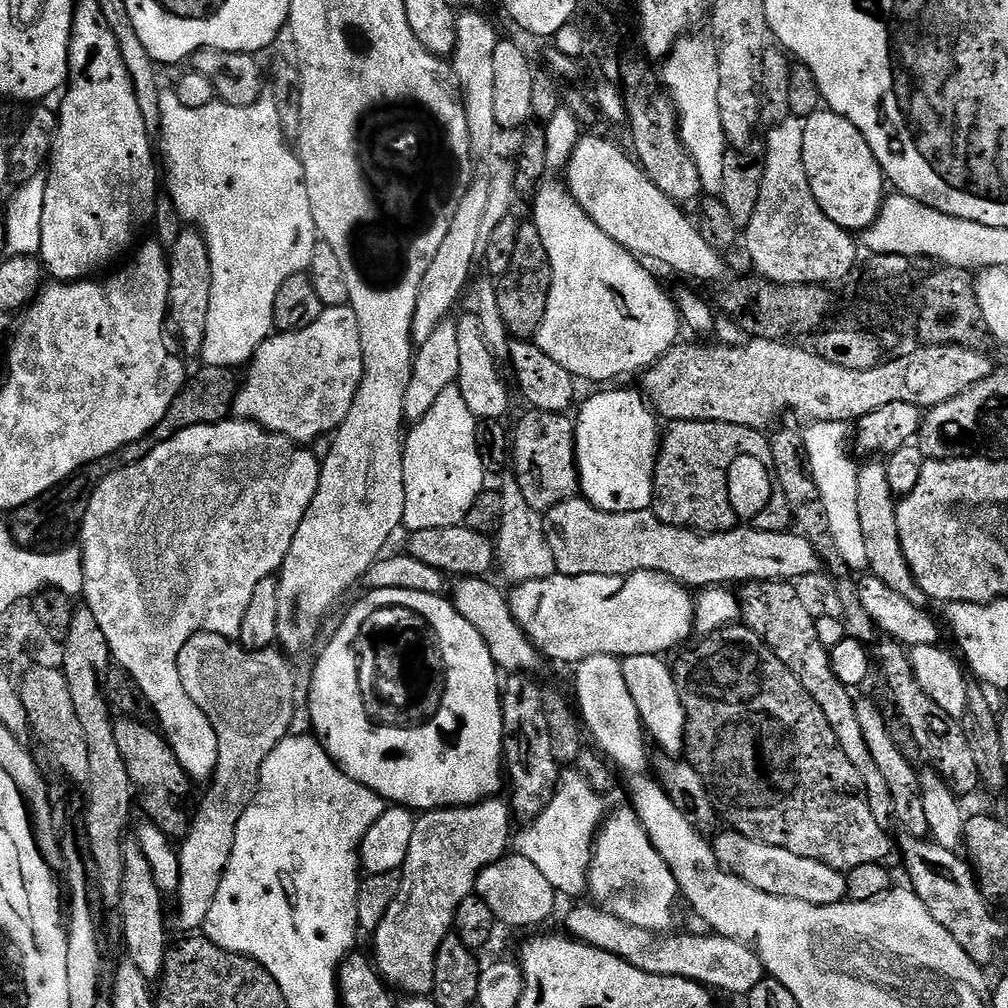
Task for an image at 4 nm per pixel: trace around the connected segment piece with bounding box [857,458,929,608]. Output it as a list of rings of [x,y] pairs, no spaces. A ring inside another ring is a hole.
[[[876,458],[869,459],[864,462],[868,464],[861,463],[857,470],[859,525],[862,526],[863,545],[866,546],[866,568],[871,575],[882,578],[882,582],[886,582],[886,586],[890,586],[890,590],[902,594],[902,598],[906,598],[914,606],[924,608],[929,603],[928,595],[918,586],[918,582],[906,562],[906,554],[902,554],[902,542],[898,538],[898,518],[896,517],[898,497],[890,490],[890,478],[886,476],[886,463],[878,461],[879,459]]]

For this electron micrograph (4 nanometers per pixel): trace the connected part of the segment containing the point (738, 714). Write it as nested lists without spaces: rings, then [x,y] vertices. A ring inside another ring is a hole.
[[[729,626],[721,628],[719,632],[710,632],[703,637],[701,644],[693,646],[689,652],[681,651],[674,667],[673,678],[677,682],[678,696],[685,708],[685,740],[686,760],[692,764],[694,770],[701,775],[702,781],[708,787],[709,794],[715,801],[716,811],[722,817],[723,823],[739,832],[741,836],[757,840],[759,844],[778,846],[782,850],[790,850],[790,854],[798,854],[798,858],[814,858],[814,862],[822,862],[834,870],[847,874],[854,870],[854,866],[866,866],[887,861],[887,856],[894,852],[893,837],[878,826],[874,814],[870,810],[868,791],[864,780],[854,770],[850,758],[842,754],[842,746],[838,746],[838,738],[834,738],[834,730],[830,730],[830,722],[826,722],[826,714],[806,694],[802,682],[784,665],[764,644],[764,640],[754,630],[743,626]]]

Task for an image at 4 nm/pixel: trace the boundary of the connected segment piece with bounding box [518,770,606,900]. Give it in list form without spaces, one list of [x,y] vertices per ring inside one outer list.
[[[579,770],[561,771],[556,793],[552,795],[546,810],[520,836],[519,855],[529,858],[534,866],[538,866],[561,897],[576,900],[587,893],[592,849],[596,834],[606,819],[604,800],[605,797],[595,792],[586,778],[582,778]]]

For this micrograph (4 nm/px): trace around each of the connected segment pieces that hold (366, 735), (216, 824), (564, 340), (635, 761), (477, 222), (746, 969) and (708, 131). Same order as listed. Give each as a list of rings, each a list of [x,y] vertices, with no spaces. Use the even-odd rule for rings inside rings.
[[[368,590],[365,596],[349,610],[344,621],[336,628],[336,633],[328,640],[328,645],[320,652],[316,665],[312,668],[312,685],[308,688],[308,716],[312,719],[311,731],[324,745],[332,761],[343,768],[344,773],[354,782],[362,782],[374,794],[378,794],[389,805],[415,810],[417,813],[435,812],[437,808],[465,808],[479,804],[497,795],[504,762],[504,723],[502,722],[502,676],[490,654],[490,646],[482,642],[482,634],[458,614],[451,599],[434,594],[421,594],[418,590]],[[410,602],[419,612],[428,615],[428,620],[436,624],[440,640],[444,640],[444,656],[448,656],[448,700],[444,700],[444,712],[432,728],[420,728],[420,732],[388,732],[388,728],[374,728],[372,719],[366,714],[362,702],[362,690],[358,686],[358,666],[356,642],[365,631],[364,616],[380,604]]]
[[[213,632],[194,634],[186,642],[186,646],[182,646],[182,654],[178,654],[178,678],[182,678],[182,690],[186,690],[186,694],[190,694],[190,702],[194,702],[194,706],[198,706],[198,710],[202,710],[202,714],[206,714],[210,726],[214,726],[214,734],[218,734],[218,762],[216,763],[216,773],[213,774],[210,781],[212,789],[209,790],[208,797],[201,802],[200,809],[197,812],[195,809],[188,826],[188,834],[184,837],[178,848],[180,854],[180,885],[174,894],[174,900],[176,900],[176,920],[182,927],[192,928],[188,930],[203,929],[206,914],[210,914],[210,906],[214,906],[214,898],[218,894],[218,886],[222,886],[224,871],[230,862],[230,854],[234,850],[234,834],[238,830],[238,822],[242,822],[242,814],[246,814],[250,802],[254,802],[256,791],[260,788],[262,762],[266,762],[266,758],[270,758],[270,750],[274,750],[274,746],[278,746],[278,742],[282,742],[293,731],[292,719],[296,716],[296,672],[292,669],[291,662],[283,655],[287,656],[276,646],[271,648],[245,648],[243,644],[235,639],[219,636]]]
[[[563,183],[547,184],[537,191],[531,216],[538,226],[538,234],[542,234],[542,243],[546,246],[546,254],[550,254],[552,267],[546,318],[542,318],[542,326],[536,332],[534,343],[546,350],[558,366],[566,366],[566,370],[581,381],[616,382],[619,376],[639,373],[666,355],[672,345],[681,339],[682,321],[673,297],[660,289],[659,282],[640,265],[643,263],[633,253],[614,242],[610,234],[606,234],[588,217]]]
[[[615,656],[590,657],[576,664],[574,671],[576,671],[574,700],[578,705],[578,715],[591,739],[592,736],[596,739],[595,747],[617,769],[622,768],[628,772],[627,774],[647,773],[650,740],[646,735],[638,708],[630,696],[629,687],[626,686],[621,661]]]
[[[477,178],[454,212],[450,230],[446,230],[446,239],[442,241],[430,270],[426,270],[426,278],[422,278],[422,286],[418,290],[418,306],[414,306],[412,323],[412,338],[417,345],[426,342],[436,327],[452,314],[452,307],[459,302],[460,295],[468,284],[472,262],[478,258],[478,234],[482,234],[482,221],[489,198],[487,179]]]
[[[584,902],[577,903],[577,908],[564,920],[565,926],[568,927],[567,935],[581,944],[606,950],[638,966],[638,970],[646,970],[659,976],[684,977],[710,990],[740,996],[746,996],[758,982],[765,979],[766,973],[760,956],[751,945],[715,934],[710,937],[692,937],[685,932],[680,936],[657,934],[645,928],[630,926],[595,903],[582,903]]]
[[[695,36],[681,37],[677,41],[680,57],[672,68],[672,81],[666,84],[666,91],[673,104],[676,105],[676,115],[680,121],[680,137],[686,150],[694,158],[694,166],[698,166],[698,174],[702,178],[704,192],[708,194],[719,193],[722,186],[723,158],[729,142],[722,130],[722,114],[718,110],[718,70],[713,49],[694,38]]]

